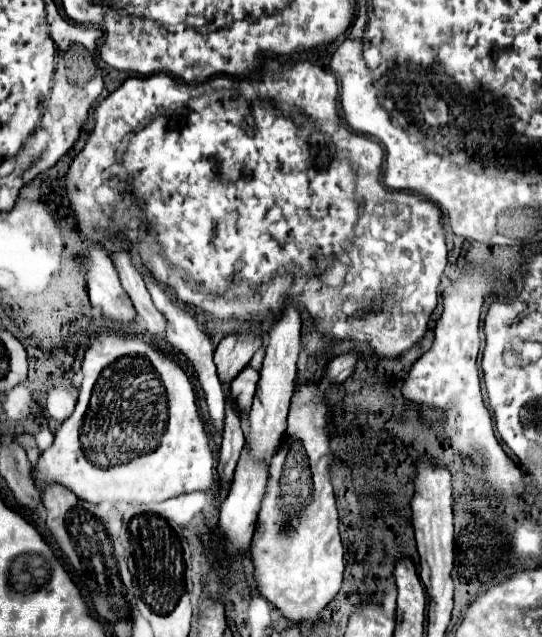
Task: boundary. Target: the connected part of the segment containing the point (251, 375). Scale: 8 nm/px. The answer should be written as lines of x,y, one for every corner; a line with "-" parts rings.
247,366
233,382
229,388
229,396
233,398
237,410
239,410
239,418
245,418
247,412
251,410
251,402
255,396
255,384
259,380
259,372
255,372
251,366

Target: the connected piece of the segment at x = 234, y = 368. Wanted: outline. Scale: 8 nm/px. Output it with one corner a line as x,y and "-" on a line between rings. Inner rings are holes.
229,334
215,348
217,376
223,384
229,384
251,360
261,346
259,334

